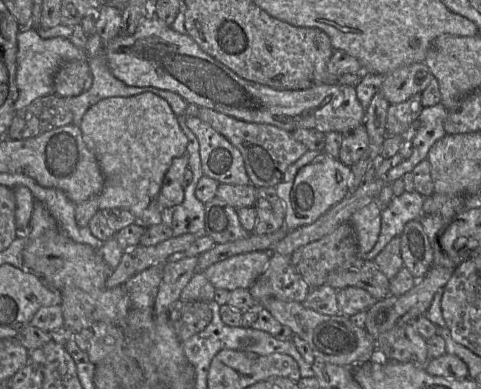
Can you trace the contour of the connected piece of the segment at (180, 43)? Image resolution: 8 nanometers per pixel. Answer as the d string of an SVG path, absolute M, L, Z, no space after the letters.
M157 17L143 18L133 34L117 36L103 45L103 52L112 74L128 86L171 91L180 95L188 104L207 107L246 122L270 124L287 132L306 128L325 134L339 132L343 135L364 124L365 108L358 100L354 86L321 84L304 90L277 90L246 80L204 52L188 34L177 32Z

